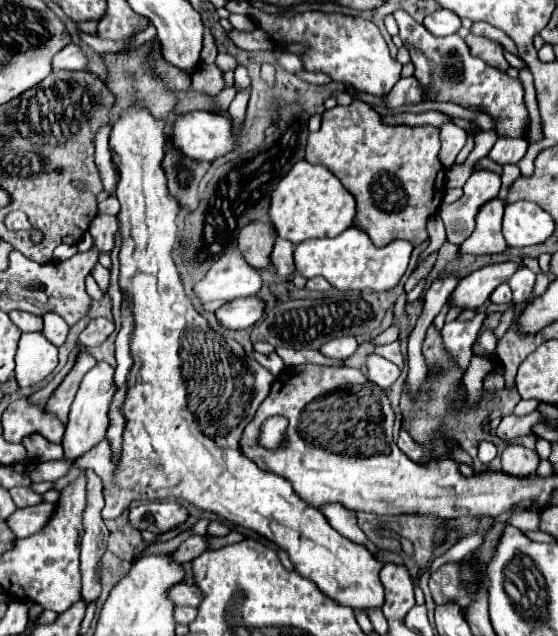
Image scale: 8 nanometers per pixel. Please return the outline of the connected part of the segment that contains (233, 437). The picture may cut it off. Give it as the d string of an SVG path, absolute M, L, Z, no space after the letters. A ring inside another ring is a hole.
M130 107L124 111L124 115L112 125L112 131L110 131L110 151L114 153L116 157L116 165L120 167L120 183L118 183L118 201L122 205L120 209L120 233L122 233L122 251L120 251L120 287L122 291L126 291L130 297L132 297L132 311L134 311L134 319L136 319L136 329L134 329L134 337L132 337L132 357L134 357L134 367L132 367L132 373L130 373L130 379L128 379L128 397L122 405L122 411L124 411L124 417L126 417L126 431L124 431L124 449L122 449L122 461L118 465L112 463L112 457L110 457L110 447L106 441L98 443L98 447L94 447L90 453L86 453L84 457L80 457L76 461L76 465L82 465L82 467L90 467L94 469L102 481L104 481L104 497L106 497L106 507L102 509L102 519L118 519L124 509L130 507L132 501L156 501L156 499L186 499L188 503L192 503L194 507L198 509L204 509L204 511L214 511L218 515L222 515L224 519L236 523L236 525L244 525L246 529L252 529L260 535L264 535L266 539L274 541L280 549L288 551L292 563L296 565L296 571L314 581L328 597L332 597L332 601L336 601L338 605L344 605L344 607L350 607L350 609L360 609L360 611L368 611L368 609L380 609L384 605L384 587L378 579L378 571L382 569L382 561L374 559L372 553L362 547L362 545L356 545L352 543L350 539L342 537L340 533L336 533L336 529L332 529L332 525L328 523L328 519L322 515L322 511L318 507L312 507L308 505L304 499L300 499L292 485L288 481L284 481L284 477L278 477L278 475L272 475L272 473L266 473L266 471L260 471L256 463L252 463L250 459L246 459L242 453L240 453L240 447L238 447L238 441L240 441L240 435L244 431L244 427L254 419L254 413L256 409L260 407L260 403L268 397L270 393L270 387L272 387L272 381L274 381L274 375L264 369L258 361L250 359L244 351L244 347L240 345L240 351L238 351L238 345L230 345L226 343L224 335L214 331L212 327L208 327L208 321L204 319L202 313L198 313L190 299L186 299L184 295L184 287L182 287L182 281L180 281L180 275L178 275L178 269L170 257L172 253L172 247L176 243L176 231L178 231L178 225L176 225L176 217L178 217L178 203L170 197L168 189L166 189L166 177L164 177L164 171L160 167L160 161L164 157L164 147L166 147L166 135L164 135L164 123L160 123L154 115L150 115L146 109L140 109L140 107Z

